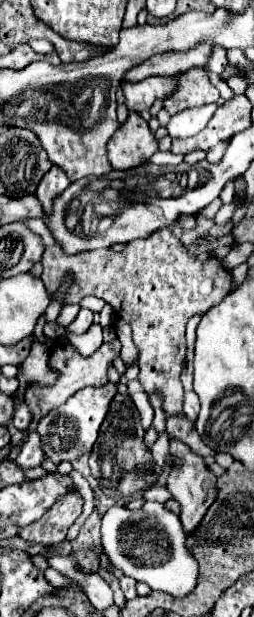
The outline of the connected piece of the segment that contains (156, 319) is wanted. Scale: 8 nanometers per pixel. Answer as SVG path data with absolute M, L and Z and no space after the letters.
M37 218L37 220L27 220L27 226L31 226L31 230L35 230L35 234L39 234L43 238L43 244L47 246L41 264L43 264L43 284L47 286L47 294L49 298L55 296L55 292L59 290L61 282L65 276L73 278L73 286L69 286L65 290L63 296L63 304L79 304L85 296L97 296L101 300L105 300L113 310L115 316L121 318L121 310L123 310L123 318L131 330L133 330L133 342L141 352L141 362L139 362L139 382L143 386L143 390L147 394L153 392L163 392L163 410L167 416L183 412L183 384L179 380L181 370L183 370L183 362L185 362L185 352L187 352L187 344L185 344L185 324L191 316L195 314L203 314L207 312L211 306L219 304L221 298L225 298L229 294L229 288L233 284L233 280L229 280L229 274L225 272L225 268L221 266L219 258L213 256L207 262L199 262L195 258L195 254L189 254L187 248L183 246L183 242L171 232L171 228L163 228L157 230L151 238L145 240L135 240L129 246L125 246L123 252L113 252L111 248L105 250L91 250L91 252L79 252L79 254L65 254L61 244L53 238L51 230L47 228L47 224Z

